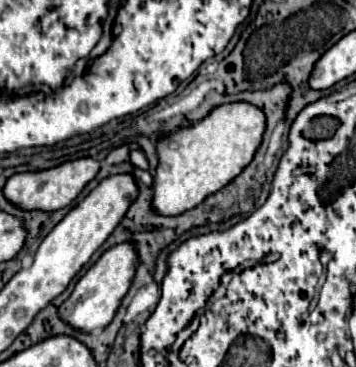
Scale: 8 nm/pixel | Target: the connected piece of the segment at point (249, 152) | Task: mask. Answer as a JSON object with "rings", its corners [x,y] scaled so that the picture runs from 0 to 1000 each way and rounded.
{"rings":[[[666,275],[604,292],[576,324],[531,346],[441,373],[435,406],[447,450],[435,488],[435,575],[452,586],[508,586],[649,499],[711,439],[739,384],[744,346],[750,324],[728,292]]]}

